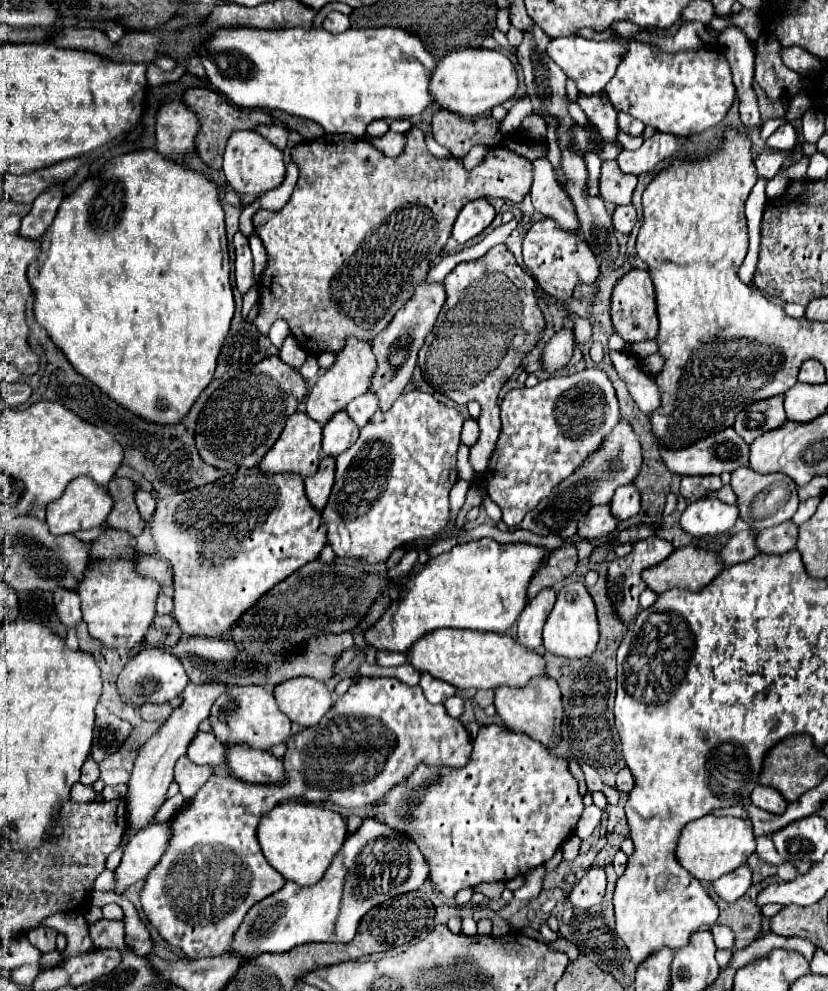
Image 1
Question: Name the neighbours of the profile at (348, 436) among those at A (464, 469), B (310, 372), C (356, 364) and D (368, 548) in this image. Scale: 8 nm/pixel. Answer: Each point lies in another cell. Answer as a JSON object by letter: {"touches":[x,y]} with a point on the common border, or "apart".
{"A":"apart","B":"apart","C":{"touches":[333,415]},"D":{"touches":[350,445]}}

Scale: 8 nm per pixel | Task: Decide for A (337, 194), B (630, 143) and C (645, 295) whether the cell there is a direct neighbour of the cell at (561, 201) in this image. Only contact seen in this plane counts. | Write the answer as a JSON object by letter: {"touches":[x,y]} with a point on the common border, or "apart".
{"A":{"touches":[531,179]},"B":"apart","C":"apart"}

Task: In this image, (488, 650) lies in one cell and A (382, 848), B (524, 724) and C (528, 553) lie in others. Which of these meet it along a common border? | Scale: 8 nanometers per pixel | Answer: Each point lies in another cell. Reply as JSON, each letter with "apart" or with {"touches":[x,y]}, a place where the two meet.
{"A":"apart","B":{"touches":[523,685]},"C":{"touches":[453,627]}}

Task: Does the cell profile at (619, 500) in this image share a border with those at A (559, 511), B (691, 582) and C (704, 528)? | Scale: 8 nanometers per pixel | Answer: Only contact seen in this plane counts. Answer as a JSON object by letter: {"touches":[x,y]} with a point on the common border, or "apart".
{"A":{"touches":[618,487]},"B":"apart","C":"apart"}

